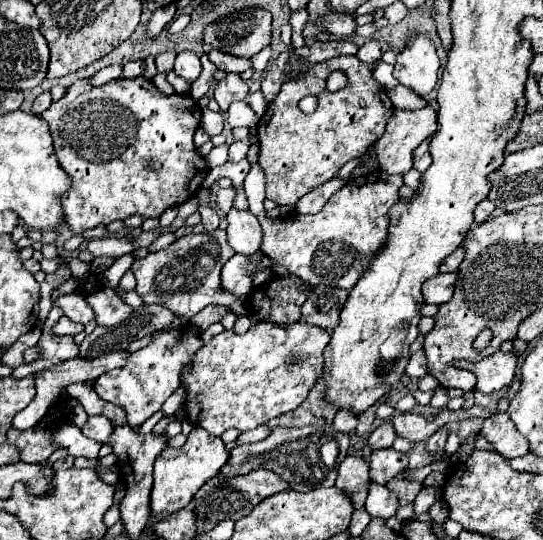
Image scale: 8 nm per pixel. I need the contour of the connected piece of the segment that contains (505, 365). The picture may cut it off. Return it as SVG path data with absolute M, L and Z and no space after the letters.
M498 350L498 352L482 358L480 362L456 360L454 366L456 368L472 370L476 380L478 380L476 390L480 390L484 394L492 394L492 392L504 390L514 380L516 356L512 352Z

